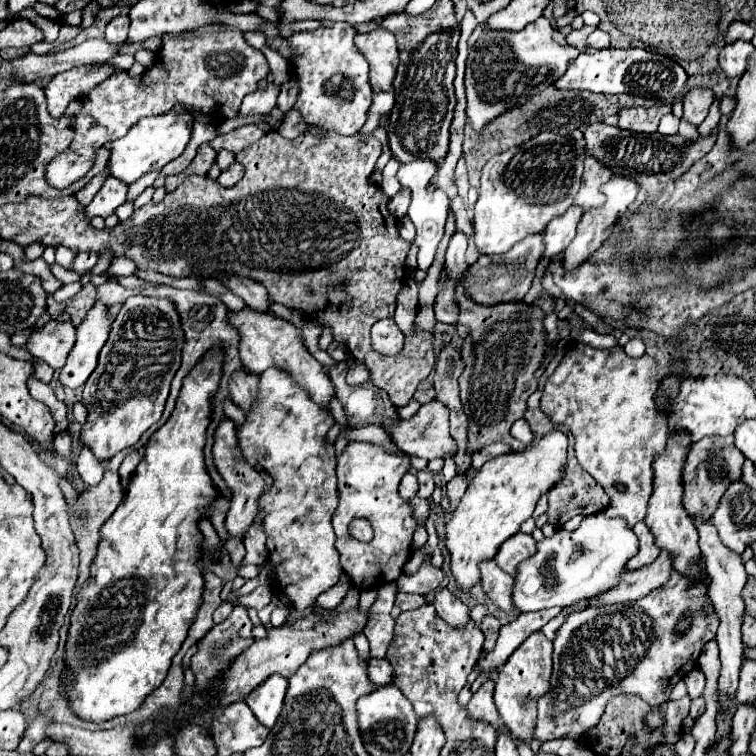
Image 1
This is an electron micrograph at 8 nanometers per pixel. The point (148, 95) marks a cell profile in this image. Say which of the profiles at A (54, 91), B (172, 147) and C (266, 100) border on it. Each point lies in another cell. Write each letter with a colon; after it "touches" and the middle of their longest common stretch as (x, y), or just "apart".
A: touches (100, 82)
B: touches (148, 116)
C: touches (242, 100)

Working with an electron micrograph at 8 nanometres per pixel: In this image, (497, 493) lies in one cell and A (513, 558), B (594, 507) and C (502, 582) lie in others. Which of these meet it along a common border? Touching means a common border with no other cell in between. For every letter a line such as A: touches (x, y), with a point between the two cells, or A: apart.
A: touches (504, 541)
B: touches (561, 477)
C: touches (479, 567)

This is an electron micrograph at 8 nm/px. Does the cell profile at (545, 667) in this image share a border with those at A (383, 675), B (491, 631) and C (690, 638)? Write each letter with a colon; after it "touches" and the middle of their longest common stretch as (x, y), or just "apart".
A: apart
B: apart
C: touches (547, 691)

